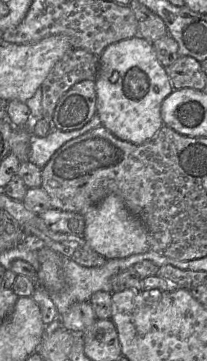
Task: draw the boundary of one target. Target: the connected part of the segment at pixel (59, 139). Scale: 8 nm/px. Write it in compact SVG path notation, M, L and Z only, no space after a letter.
M96 113L82 128L72 131L52 130L46 137L32 134L30 139L29 161L39 168L44 168L52 155L65 143L77 138L101 125L101 119Z

